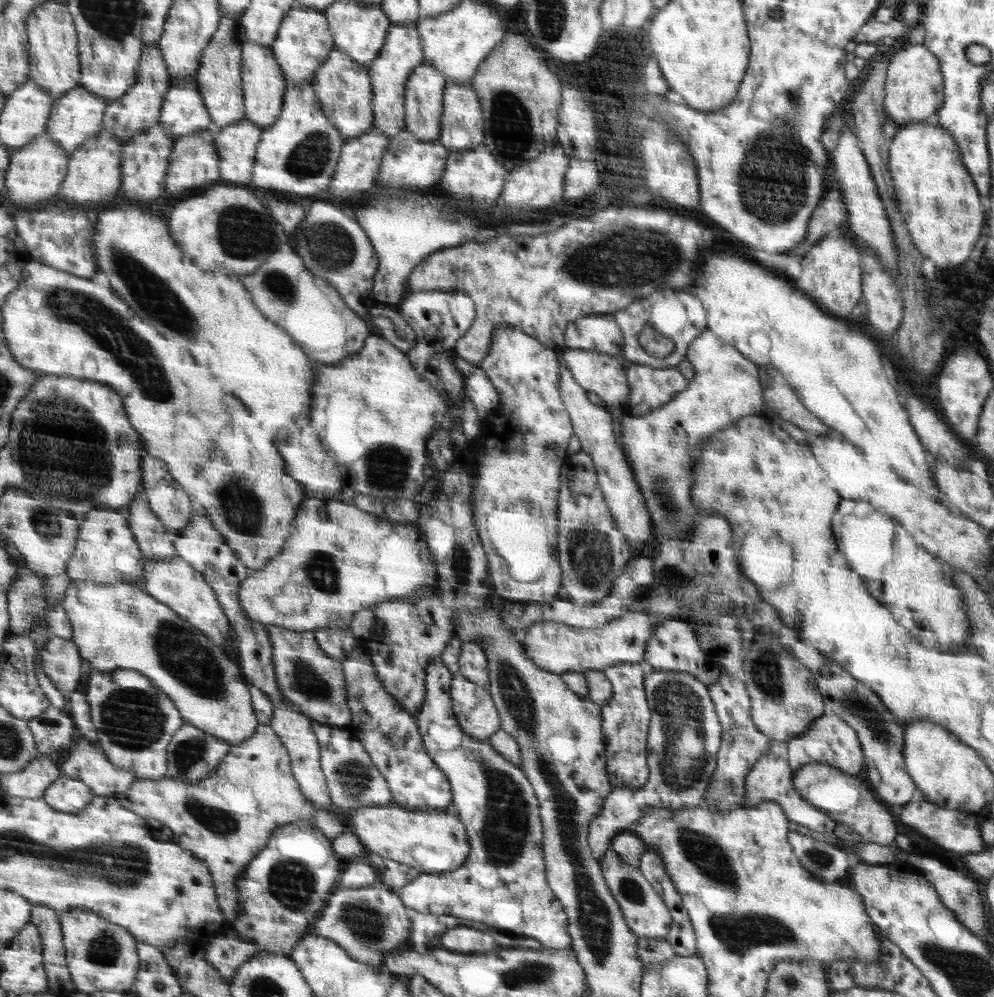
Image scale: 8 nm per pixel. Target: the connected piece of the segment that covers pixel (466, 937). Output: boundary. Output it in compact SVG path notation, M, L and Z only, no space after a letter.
M464 926L448 930L441 940L444 949L462 954L488 953L497 947L494 946L492 936L484 934L479 929Z

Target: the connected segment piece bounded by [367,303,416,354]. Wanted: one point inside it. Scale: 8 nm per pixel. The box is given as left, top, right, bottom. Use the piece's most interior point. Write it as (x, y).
(392, 327)

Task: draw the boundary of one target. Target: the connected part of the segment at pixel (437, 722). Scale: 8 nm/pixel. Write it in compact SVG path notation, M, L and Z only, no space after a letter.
M440 657L434 658L426 668L426 701L422 710L414 714L414 717L418 718L418 722L422 722L422 734L426 734L426 746L430 746L430 754L438 758L438 766L442 766L442 770L450 774L450 782L454 782L451 810L465 824L471 851L460 869L449 871L447 874L420 873L400 889L401 900L411 911L483 922L494 928L502 928L506 932L535 938L544 947L556 950L571 948L572 935L569 933L568 915L550 889L548 872L545 870L543 827L539 802L533 787L521 768L498 754L489 739L474 739L465 733L454 714L449 695L453 675Z

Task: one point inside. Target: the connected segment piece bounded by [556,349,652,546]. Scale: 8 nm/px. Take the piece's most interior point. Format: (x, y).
(592, 423)

